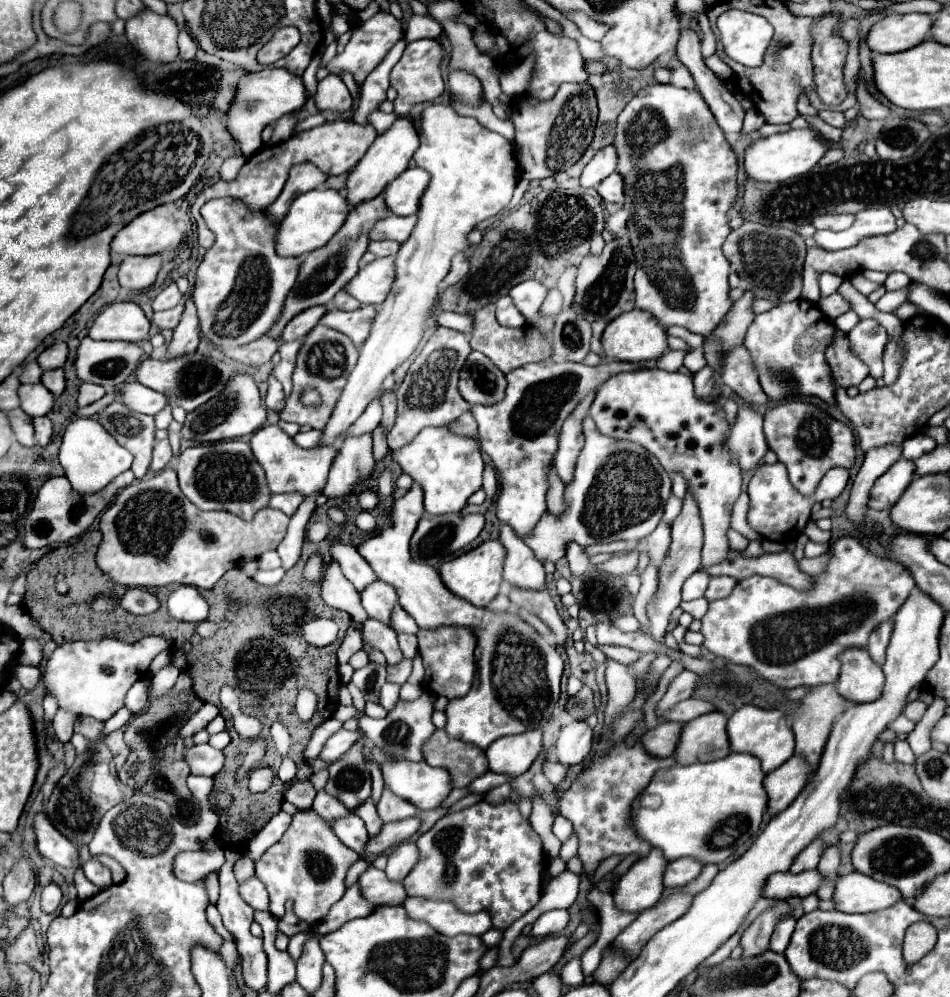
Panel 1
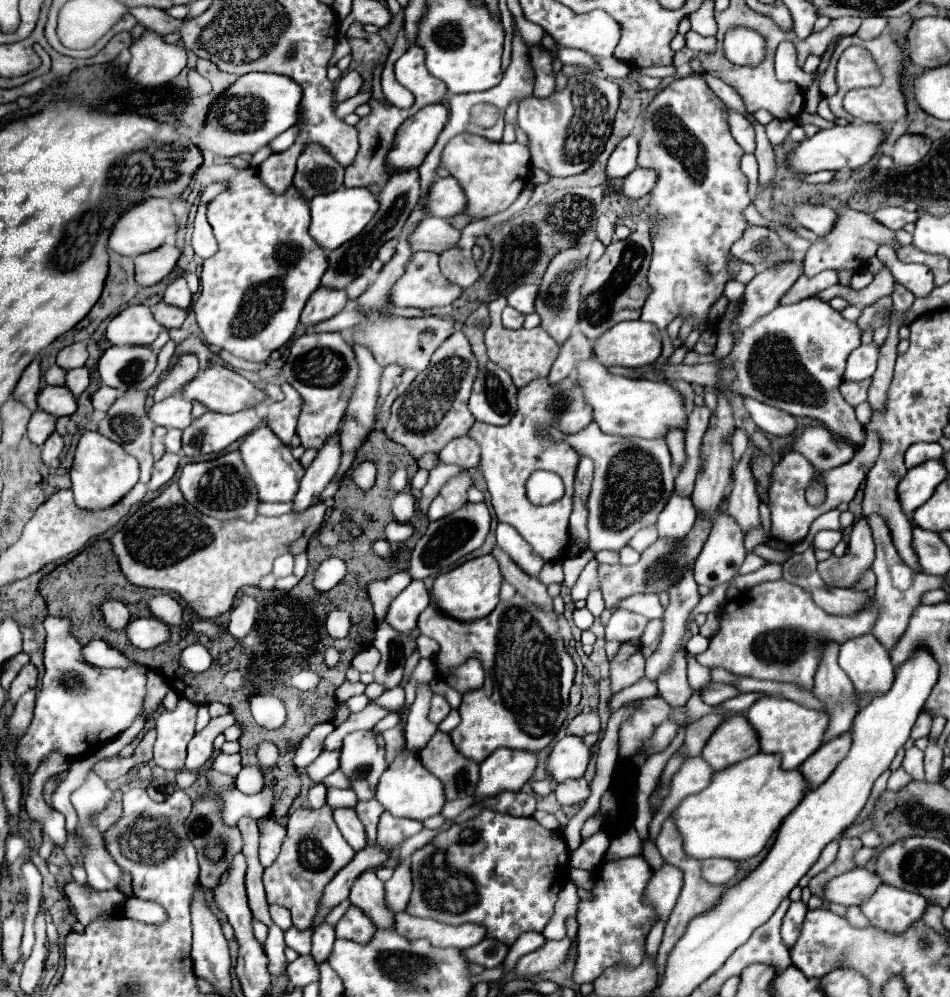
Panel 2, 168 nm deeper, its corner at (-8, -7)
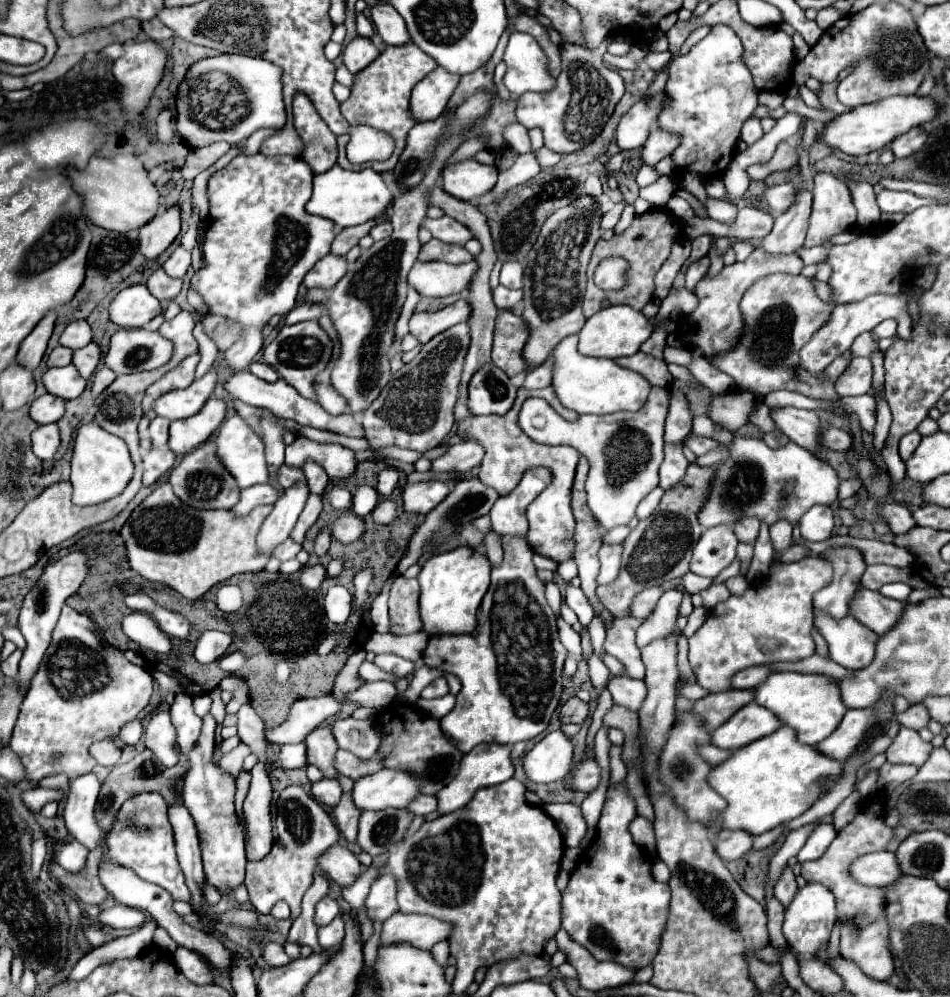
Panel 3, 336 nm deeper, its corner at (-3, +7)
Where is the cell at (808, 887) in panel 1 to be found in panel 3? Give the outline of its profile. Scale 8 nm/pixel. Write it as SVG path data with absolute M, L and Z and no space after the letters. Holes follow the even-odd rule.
M879 851L879 853L867 853L851 863L849 875L869 887L885 887L897 877L901 877L901 871L897 867L895 855L891 851Z

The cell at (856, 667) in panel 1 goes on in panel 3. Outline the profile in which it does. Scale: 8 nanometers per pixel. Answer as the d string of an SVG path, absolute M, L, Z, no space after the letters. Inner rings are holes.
M815 613L815 627L827 639L829 657L845 669L863 669L875 659L879 635L851 615L835 621L823 613Z

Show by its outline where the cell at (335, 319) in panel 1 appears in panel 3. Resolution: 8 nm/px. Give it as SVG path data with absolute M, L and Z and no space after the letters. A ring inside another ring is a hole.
M459 299L439 311L421 311L413 313L409 319L411 335L419 339L419 343L431 341L437 333L443 333L447 327L453 327L455 323L467 321L467 301Z

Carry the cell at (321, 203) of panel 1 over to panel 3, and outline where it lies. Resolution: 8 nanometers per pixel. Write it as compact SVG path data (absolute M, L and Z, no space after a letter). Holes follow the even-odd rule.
M335 165L331 171L327 171L323 175L315 175L313 195L307 201L305 211L311 215L325 217L343 229L343 227L359 225L359 223L379 217L389 207L391 199L393 199L393 193L385 185L383 177L379 173L375 173L373 169L347 171L347 169L339 169L339 165Z

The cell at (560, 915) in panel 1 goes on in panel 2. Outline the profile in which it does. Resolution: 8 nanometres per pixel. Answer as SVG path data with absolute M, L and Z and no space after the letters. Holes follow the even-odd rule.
M562 939L562 941L546 941L546 945L534 953L528 953L524 957L518 959L516 963L516 977L526 979L538 973L548 973L554 971L568 955L568 947L570 947L570 939Z

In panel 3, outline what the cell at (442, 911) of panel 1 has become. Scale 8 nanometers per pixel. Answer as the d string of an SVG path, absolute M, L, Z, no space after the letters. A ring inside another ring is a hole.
M393 913L383 923L381 943L411 943L419 949L431 949L435 943L447 939L453 931L453 923L441 921L429 915Z

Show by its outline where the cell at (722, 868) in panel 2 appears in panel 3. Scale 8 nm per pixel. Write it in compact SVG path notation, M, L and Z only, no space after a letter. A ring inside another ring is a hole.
M721 831L713 837L713 847L723 861L735 861L753 847L753 837L743 831Z

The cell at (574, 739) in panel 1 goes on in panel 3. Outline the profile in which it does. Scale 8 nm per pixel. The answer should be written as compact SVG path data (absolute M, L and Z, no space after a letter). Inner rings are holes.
M551 731L525 757L523 767L533 783L561 781L573 765L573 743L561 731Z

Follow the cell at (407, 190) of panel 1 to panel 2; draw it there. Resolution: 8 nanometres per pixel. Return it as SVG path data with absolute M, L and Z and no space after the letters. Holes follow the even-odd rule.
M454 177L438 179L430 187L428 213L434 217L454 217L466 209L466 195Z

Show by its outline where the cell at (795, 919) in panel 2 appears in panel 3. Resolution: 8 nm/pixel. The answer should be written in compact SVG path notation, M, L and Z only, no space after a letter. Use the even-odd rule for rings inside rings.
M787 867L783 871L783 877L779 879L779 883L775 885L775 897L781 901L783 907L787 907L795 895L797 895L797 881L795 881L791 867Z

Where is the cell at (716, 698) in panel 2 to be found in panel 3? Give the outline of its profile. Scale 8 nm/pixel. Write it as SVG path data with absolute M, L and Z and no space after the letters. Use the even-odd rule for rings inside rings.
M765 665L737 671L737 673L731 677L731 687L733 687L733 689L753 689L753 687L759 685L759 681L763 681L769 673L771 673L771 671L769 671Z

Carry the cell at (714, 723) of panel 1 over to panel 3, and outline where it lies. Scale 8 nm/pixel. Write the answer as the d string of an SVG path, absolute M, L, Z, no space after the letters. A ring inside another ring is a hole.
M747 703L735 713L735 717L727 719L723 725L711 731L711 743L715 747L735 751L751 741L761 739L763 735L777 731L779 727L781 725L775 721L775 715L769 709Z

